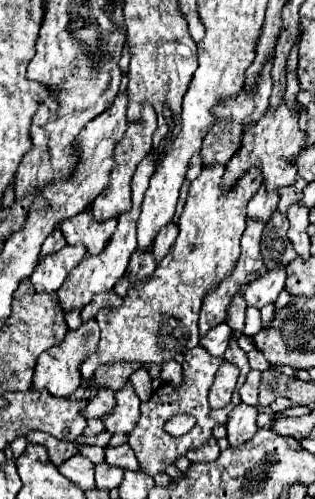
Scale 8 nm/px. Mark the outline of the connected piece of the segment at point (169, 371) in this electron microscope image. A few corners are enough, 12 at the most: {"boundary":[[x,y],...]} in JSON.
{"boundary":[[175,360],[161,364],[161,380],[177,386],[181,382],[181,364]]}

